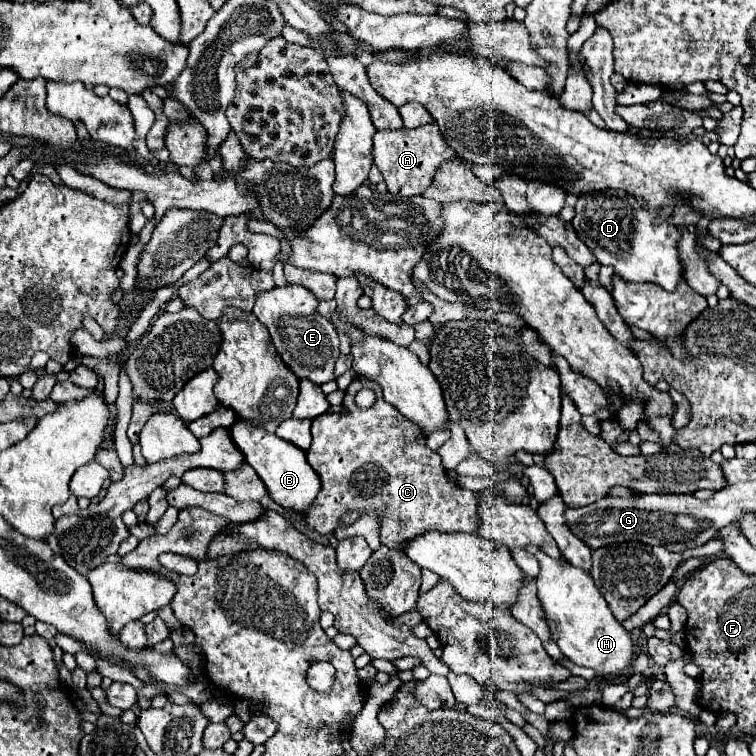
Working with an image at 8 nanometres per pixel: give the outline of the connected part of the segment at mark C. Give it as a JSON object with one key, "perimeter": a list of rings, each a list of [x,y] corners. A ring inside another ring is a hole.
{"perimeter":[[[356,377],[346,389],[342,407],[344,413],[312,419],[312,445],[306,459],[320,477],[320,491],[304,513],[310,527],[328,535],[344,513],[358,509],[362,513],[380,511],[380,541],[392,549],[404,549],[406,541],[424,531],[476,533],[476,493],[448,481],[440,455],[428,449],[424,433],[384,401],[374,381]],[[364,387],[376,393],[376,403],[370,409],[360,409],[354,403],[356,393]]]}

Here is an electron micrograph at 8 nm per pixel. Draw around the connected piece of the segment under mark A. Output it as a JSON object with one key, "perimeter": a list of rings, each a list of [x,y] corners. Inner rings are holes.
{"perimeter":[[[436,123],[422,125],[416,129],[398,129],[398,131],[376,131],[374,133],[374,147],[372,147],[372,159],[374,165],[382,171],[384,183],[392,195],[400,197],[412,197],[424,193],[424,189],[432,183],[432,177],[444,159],[452,159],[452,149],[448,149],[448,143],[444,141],[440,129],[436,129]]]}

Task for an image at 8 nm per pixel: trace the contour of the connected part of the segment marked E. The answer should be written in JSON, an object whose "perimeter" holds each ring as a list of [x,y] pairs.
{"perimeter":[[[288,283],[284,287],[274,287],[270,291],[262,291],[256,297],[254,315],[264,323],[270,331],[272,343],[284,363],[296,373],[296,377],[306,377],[316,385],[328,383],[334,377],[334,363],[340,355],[338,351],[338,335],[332,323],[326,317],[316,313],[318,299],[312,291],[302,285]]]}

